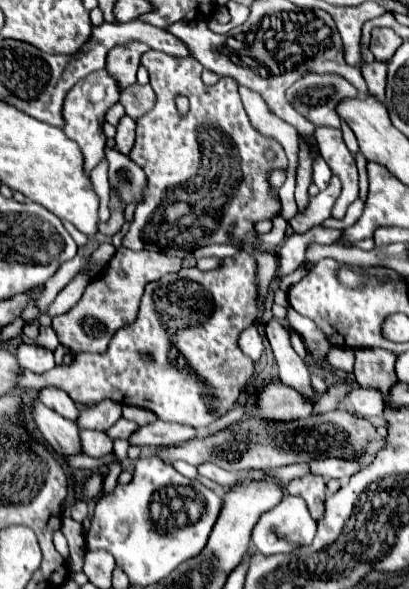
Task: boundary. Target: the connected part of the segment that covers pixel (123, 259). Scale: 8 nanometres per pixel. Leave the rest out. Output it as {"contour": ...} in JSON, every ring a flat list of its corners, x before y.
{"contour":[[120,247,116,255,110,259,106,269,100,273,100,277,94,277,82,299,64,315,56,315,52,319,52,329,56,331,62,345,70,347,74,353,88,351,88,353,102,353,106,351,112,335,124,327,134,323,140,307,140,297,144,293,146,283,158,281,166,273,176,273,182,267,180,257,164,255,158,251,132,251,126,247]]}

